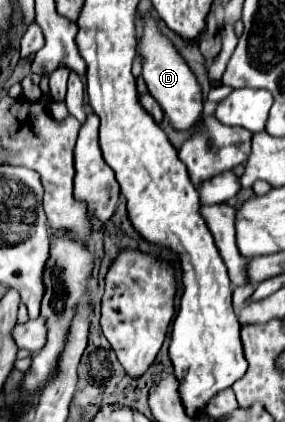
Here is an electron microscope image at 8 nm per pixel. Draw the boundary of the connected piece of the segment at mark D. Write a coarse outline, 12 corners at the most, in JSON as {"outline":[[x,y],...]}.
{"outline":[[146,16],[142,76],[174,130],[204,120],[202,88]]}

